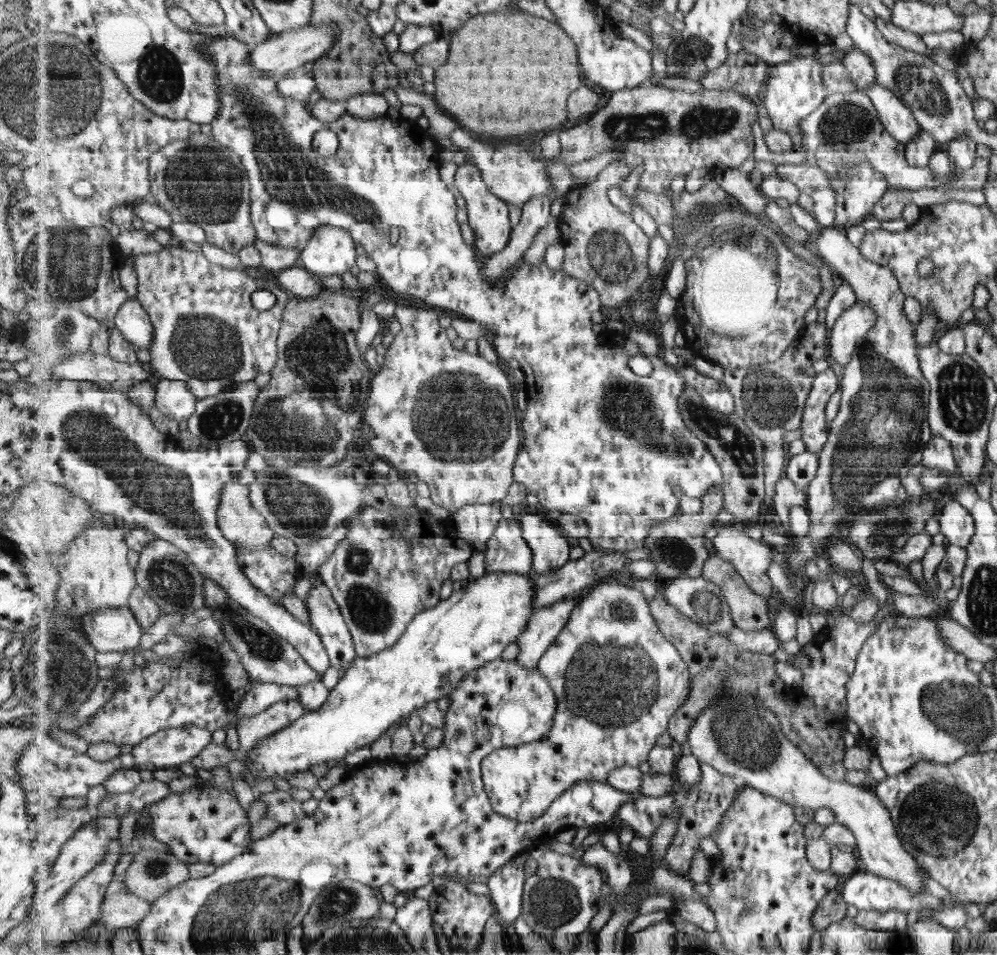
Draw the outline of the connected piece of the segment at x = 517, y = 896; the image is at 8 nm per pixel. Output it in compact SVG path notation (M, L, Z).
M527 850L509 861L488 879L489 895L496 906L495 915L504 931L511 931L513 922L522 914L527 876L525 862L529 860Z

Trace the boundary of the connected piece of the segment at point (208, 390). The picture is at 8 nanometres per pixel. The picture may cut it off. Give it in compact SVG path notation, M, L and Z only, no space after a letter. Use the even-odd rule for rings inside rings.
M169 246L165 250L159 253L151 253L149 255L141 254L137 257L129 256L135 265L135 272L138 277L137 295L135 296L139 302L143 305L143 308L149 313L153 325L155 325L155 341L154 346L149 350L151 361L149 363L150 369L154 370L158 376L163 376L167 380L180 380L186 382L189 385L189 389L197 395L197 400L203 400L209 396L219 396L221 392L229 392L233 390L233 386L237 384L243 384L243 382L249 382L249 380L257 379L259 375L265 374L265 372L272 372L273 368L277 366L277 360L279 360L279 342L280 333L282 332L281 326L283 326L284 312L289 299L292 297L285 289L277 283L275 286L273 278L268 278L269 286L265 282L264 278L261 280L255 280L249 276L249 272L244 270L227 270L223 266L217 266L213 262L209 262L203 252L201 251L189 251L184 250L179 246ZM257 290L269 290L269 292L275 292L277 301L275 306L271 310L261 311L255 307L253 303L253 294Z

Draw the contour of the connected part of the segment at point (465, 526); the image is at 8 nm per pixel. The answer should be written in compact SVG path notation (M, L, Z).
M468 504L451 516L458 535L468 540L476 549L483 549L485 542L495 534L497 524L503 520L501 506Z

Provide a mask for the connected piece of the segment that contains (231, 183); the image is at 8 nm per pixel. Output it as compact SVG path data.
M197 134L161 148L150 164L151 193L174 223L200 225L208 243L232 254L256 245L259 239L252 220L253 187L249 169L233 148L221 144L212 134Z

